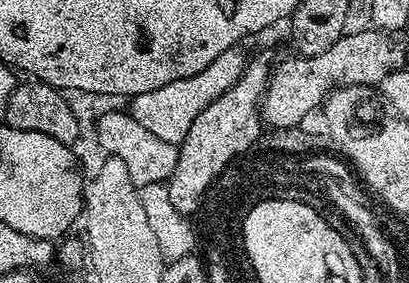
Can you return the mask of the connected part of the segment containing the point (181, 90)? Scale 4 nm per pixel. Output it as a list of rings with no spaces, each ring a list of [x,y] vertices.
[[[236,47],[229,51],[221,51],[205,71],[197,71],[197,75],[189,75],[189,79],[177,79],[173,83],[165,83],[165,87],[157,87],[157,91],[145,91],[141,95],[130,98],[129,112],[137,123],[141,123],[150,134],[163,139],[166,143],[179,146],[189,135],[189,127],[193,127],[193,119],[213,103],[225,91],[241,79],[249,60],[248,54],[242,53],[242,48]]]

